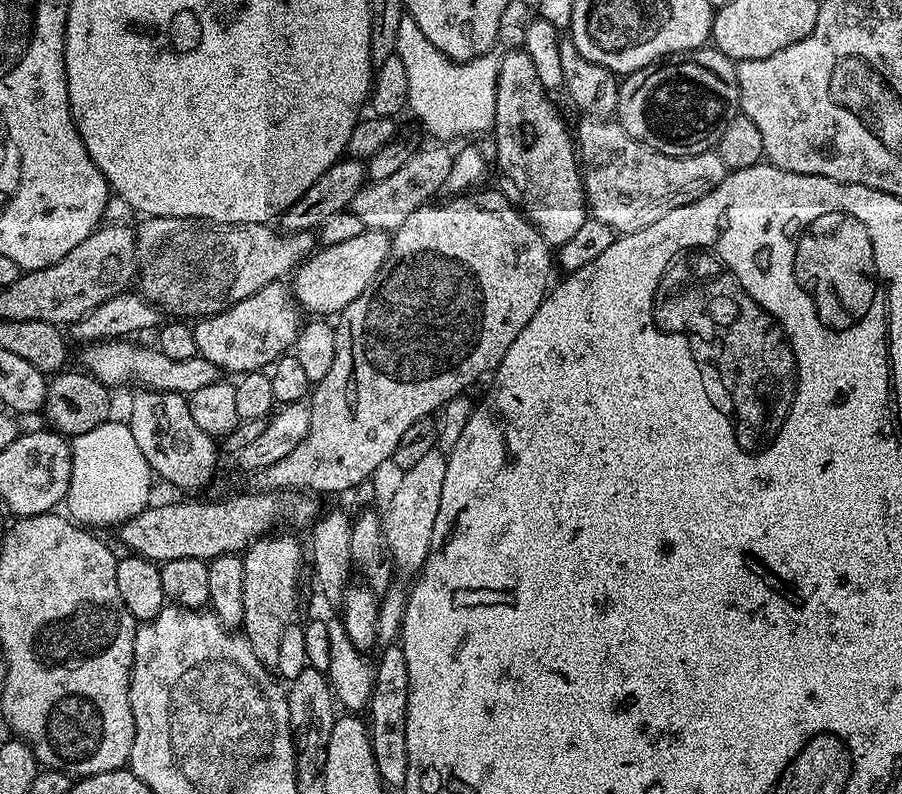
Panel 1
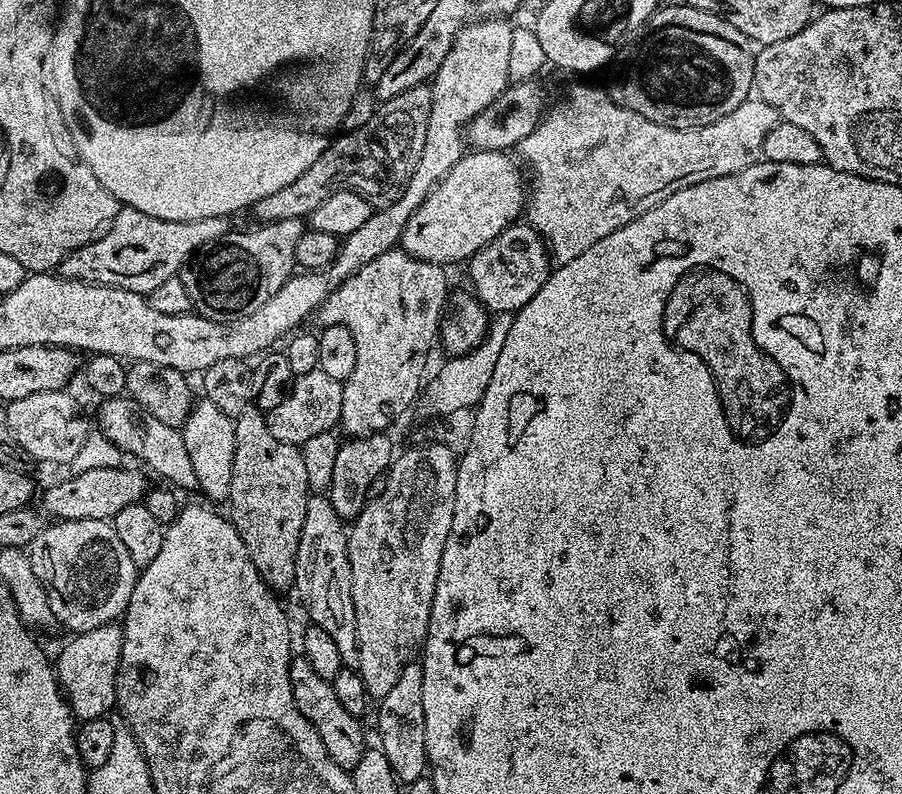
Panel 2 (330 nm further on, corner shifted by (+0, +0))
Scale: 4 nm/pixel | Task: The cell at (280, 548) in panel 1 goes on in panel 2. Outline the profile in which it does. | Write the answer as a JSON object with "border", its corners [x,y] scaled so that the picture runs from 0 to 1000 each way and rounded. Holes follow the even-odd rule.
{"border":[[[283,511],[268,516],[259,533],[259,597],[255,602],[252,628],[252,634],[257,635],[255,654],[294,736],[303,746],[314,748],[328,734],[330,678],[335,678],[335,657],[339,652],[339,632],[344,623],[336,572],[329,560],[304,552],[304,547],[299,547],[296,523]]]}

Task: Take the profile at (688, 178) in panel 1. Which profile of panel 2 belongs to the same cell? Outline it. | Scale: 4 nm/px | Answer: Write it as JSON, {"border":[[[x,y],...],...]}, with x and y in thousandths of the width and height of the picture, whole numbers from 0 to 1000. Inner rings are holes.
{"border":[[[656,106],[632,107],[625,126],[614,131],[604,140],[596,159],[579,174],[574,193],[583,212],[585,205],[588,218],[588,281],[610,309],[618,334],[636,330],[636,325],[654,315],[659,305],[672,300],[672,295],[681,295],[681,290],[690,290],[694,280],[703,280],[716,270],[716,264],[743,249],[743,244],[787,224],[818,219],[818,214],[839,205],[847,190],[849,169],[866,152],[854,128],[830,123],[799,151],[773,156],[771,161],[744,161],[682,131],[669,110],[660,111]]]}

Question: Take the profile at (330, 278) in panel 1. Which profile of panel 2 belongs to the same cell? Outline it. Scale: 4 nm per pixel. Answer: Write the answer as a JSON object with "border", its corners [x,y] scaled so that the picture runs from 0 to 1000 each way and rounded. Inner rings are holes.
{"border":[[[516,190],[510,202],[503,204],[501,213],[488,225],[486,234],[481,234],[472,254],[468,254],[468,259],[463,259],[463,264],[455,270],[455,280],[450,280],[443,296],[442,311],[465,327],[498,335],[497,332],[506,332],[509,327],[510,331],[517,330],[524,320],[548,305],[548,300],[552,300],[559,287],[578,276],[576,266],[580,262],[582,266],[583,262],[583,222],[578,208],[565,198],[563,191]]]}

